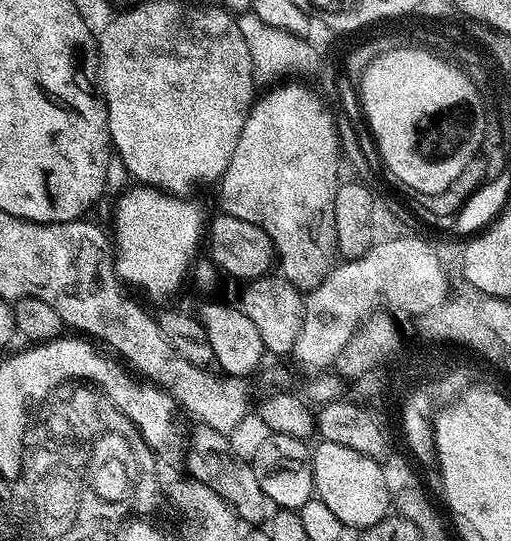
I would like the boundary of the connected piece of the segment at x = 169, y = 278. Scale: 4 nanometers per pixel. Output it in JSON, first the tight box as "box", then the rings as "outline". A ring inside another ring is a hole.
{"box":[113,185,205,295],"outline":[[[131,185],[131,188],[124,193],[119,199],[119,204],[115,207],[115,235],[113,231],[113,250],[115,253],[115,273],[120,280],[128,288],[136,287],[139,291],[144,291],[147,295],[171,295],[183,283],[183,278],[188,278],[189,272],[193,267],[193,260],[196,258],[197,252],[195,250],[199,247],[199,238],[205,235],[205,219],[203,223],[203,215],[199,212],[199,207],[195,203],[190,203],[187,197],[183,195],[174,195],[172,193],[160,190],[158,187],[151,187],[148,185]]]}

